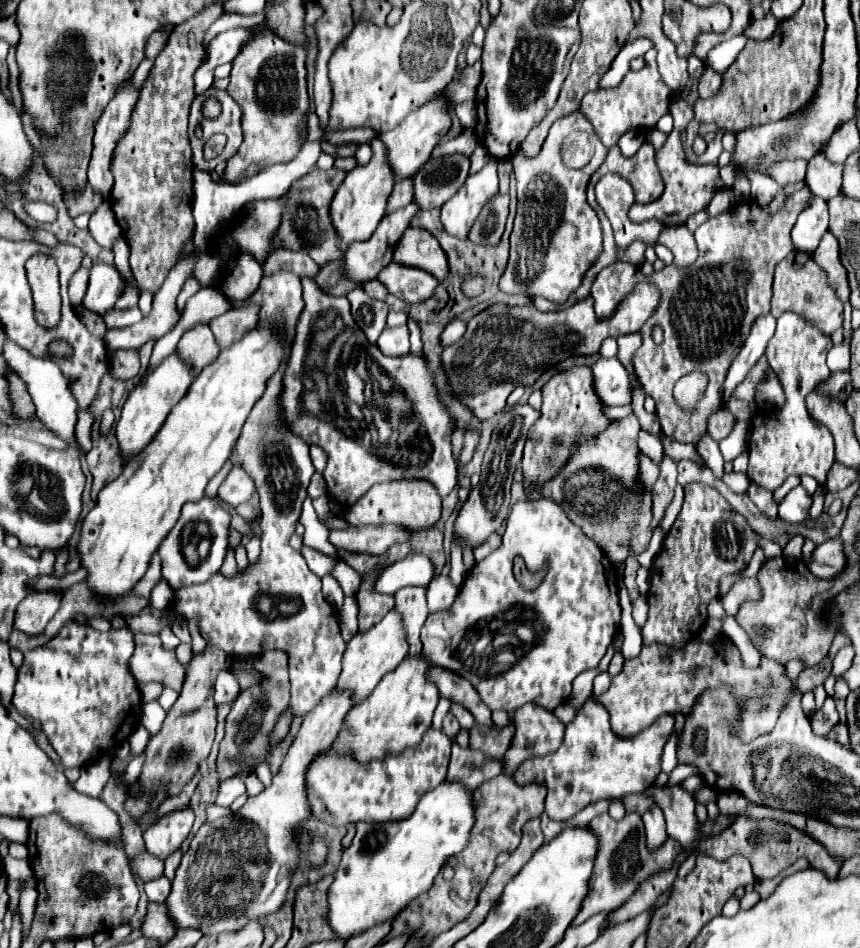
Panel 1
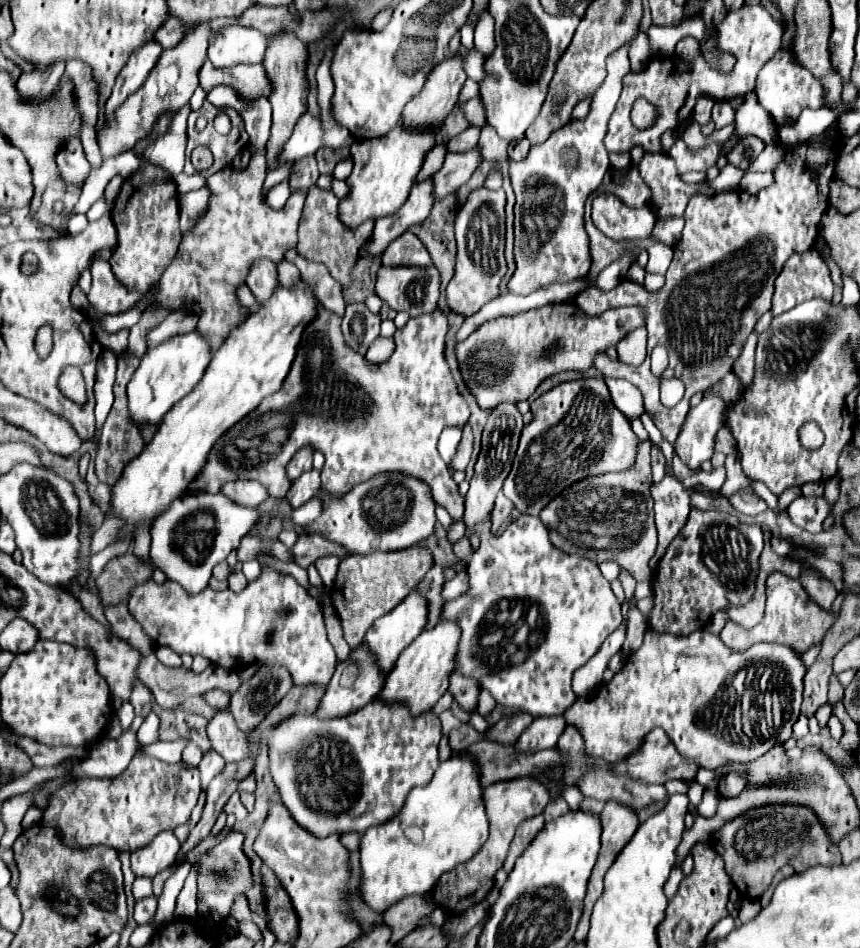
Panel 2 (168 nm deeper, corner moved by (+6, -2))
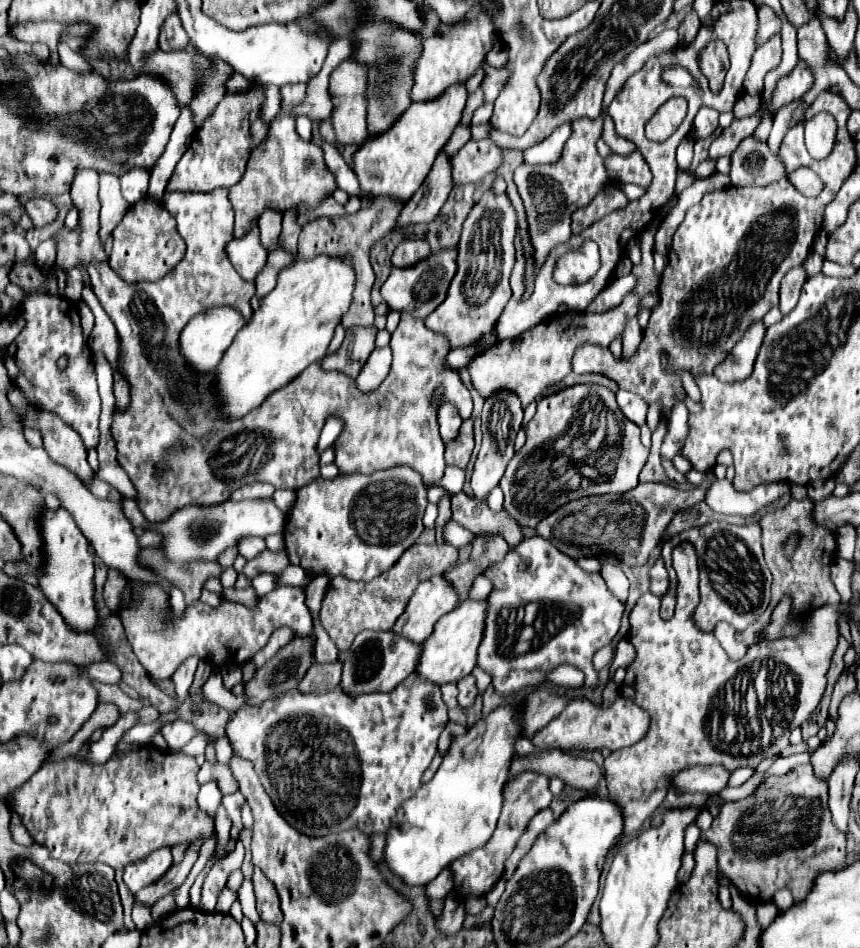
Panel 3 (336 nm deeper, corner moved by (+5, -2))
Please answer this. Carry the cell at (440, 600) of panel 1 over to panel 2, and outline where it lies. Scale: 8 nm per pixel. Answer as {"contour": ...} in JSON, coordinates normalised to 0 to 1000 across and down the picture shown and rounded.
{"contour":[[[535,603],[535,605],[530,605],[526,612],[516,614],[516,618],[514,618],[514,631],[516,631],[516,633],[528,633],[528,631],[533,631],[540,622],[542,622],[542,603]]]}

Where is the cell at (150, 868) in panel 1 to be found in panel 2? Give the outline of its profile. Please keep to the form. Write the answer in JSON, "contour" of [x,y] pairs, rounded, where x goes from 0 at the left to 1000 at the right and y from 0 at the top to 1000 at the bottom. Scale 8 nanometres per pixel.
{"contour":[[[170,924],[158,926],[156,935],[153,935],[153,941],[156,941],[158,949],[163,949],[167,945],[174,945],[177,943],[177,926],[170,926]]]}

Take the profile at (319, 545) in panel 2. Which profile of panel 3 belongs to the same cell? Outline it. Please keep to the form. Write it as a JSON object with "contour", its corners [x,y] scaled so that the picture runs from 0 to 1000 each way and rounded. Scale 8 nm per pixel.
{"contour":[[[306,580],[299,589],[287,591],[287,595],[283,599],[283,605],[292,614],[301,605],[322,605],[331,597],[336,597],[334,582],[313,582],[313,580]]]}

